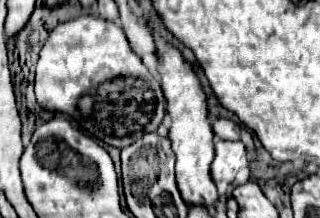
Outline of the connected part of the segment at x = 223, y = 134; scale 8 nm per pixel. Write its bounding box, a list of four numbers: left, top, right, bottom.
[213,118,253,152]

